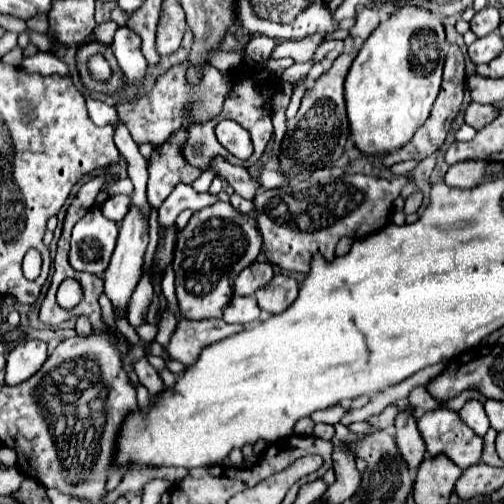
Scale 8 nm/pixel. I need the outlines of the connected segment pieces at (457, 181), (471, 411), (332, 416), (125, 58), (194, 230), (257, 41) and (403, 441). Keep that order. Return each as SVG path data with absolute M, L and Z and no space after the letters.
M462 161L448 169L444 181L452 187L476 187L488 171L488 161Z
M468 401L462 409L460 409L460 417L462 421L474 429L480 437L486 435L486 431L490 429L490 423L488 423L488 417L484 413L484 405L478 403L478 401Z
M332 407L332 409L324 409L324 411L316 411L312 413L312 421L314 423L338 423L340 417L346 413L346 407Z
M120 27L114 35L112 49L124 75L136 83L144 75L146 65L148 65L140 51L140 35L132 33L128 27Z
M216 203L196 211L178 233L174 251L176 297L184 319L218 319L232 299L236 275L252 265L262 249L262 237L250 215L238 213L230 203Z
M252 37L250 41L248 41L248 45L246 45L246 55L250 57L250 59L254 59L256 63L262 63L262 61L266 61L268 57L270 57L270 53L272 53L272 49L278 45L280 41L276 41L276 39L268 39L268 37Z
M398 413L396 417L396 445L404 457L404 461L416 469L424 455L426 455L426 445L424 439L418 431L418 423L410 413Z

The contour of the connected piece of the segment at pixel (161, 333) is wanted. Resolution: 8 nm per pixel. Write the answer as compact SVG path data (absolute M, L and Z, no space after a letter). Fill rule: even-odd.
M166 309L157 324L158 332L155 341L166 346L176 326L177 320L174 314L169 309Z

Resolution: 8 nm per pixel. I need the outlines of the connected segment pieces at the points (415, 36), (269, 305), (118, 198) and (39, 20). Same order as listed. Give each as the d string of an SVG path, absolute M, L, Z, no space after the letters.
M418 7L398 9L366 39L354 59L344 99L350 123L350 139L366 155L388 155L402 149L416 129L430 117L442 83L442 67L448 51L442 21Z
M274 275L268 285L256 291L256 301L262 311L272 315L286 311L298 297L298 283L288 275Z
M114 195L114 197L108 197L102 203L100 211L102 211L104 217L108 217L112 221L122 221L124 215L128 213L128 207L130 207L130 197L126 197L126 195Z
M46 15L30 17L26 23L28 23L28 29L32 29L36 33L48 33L48 19L46 19Z

